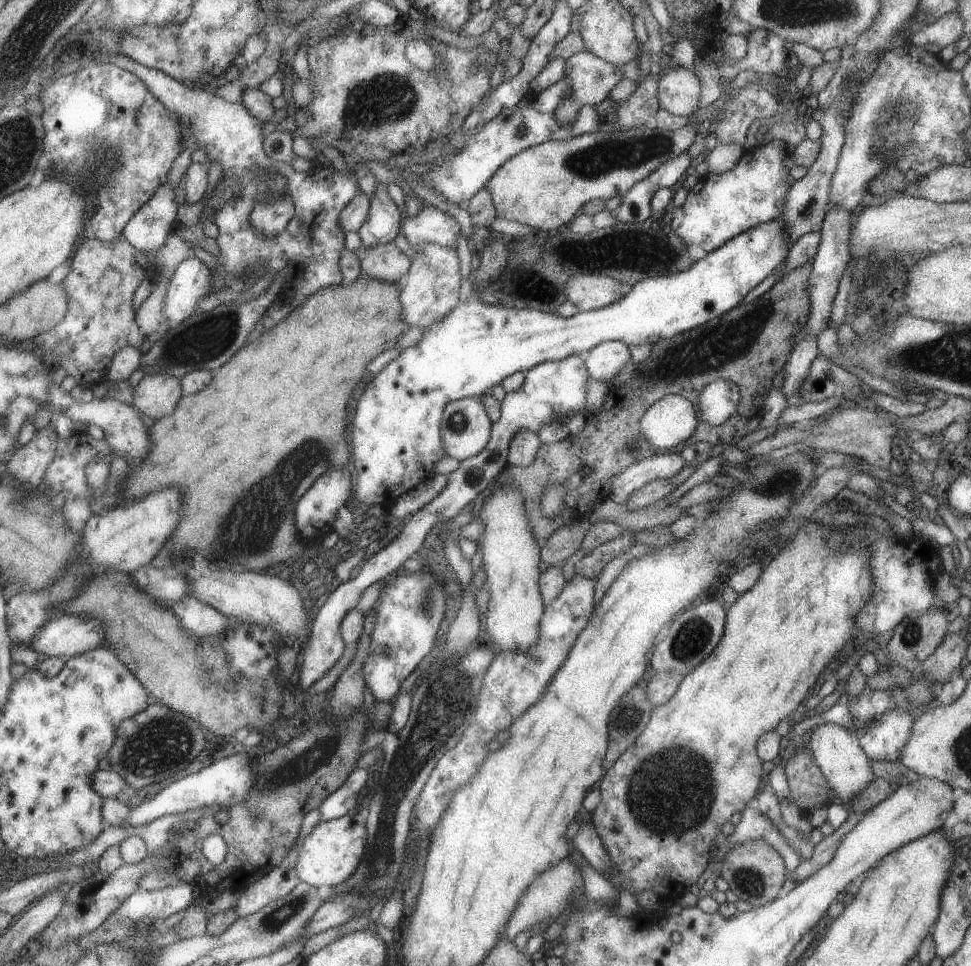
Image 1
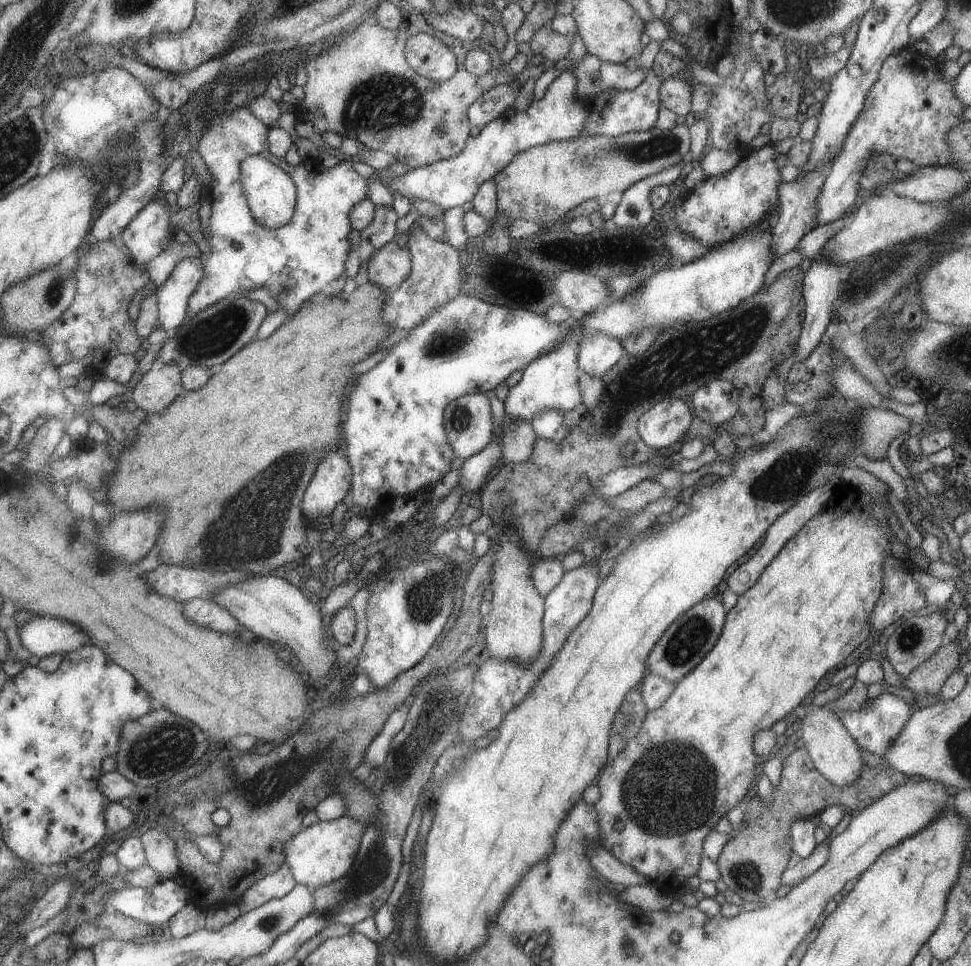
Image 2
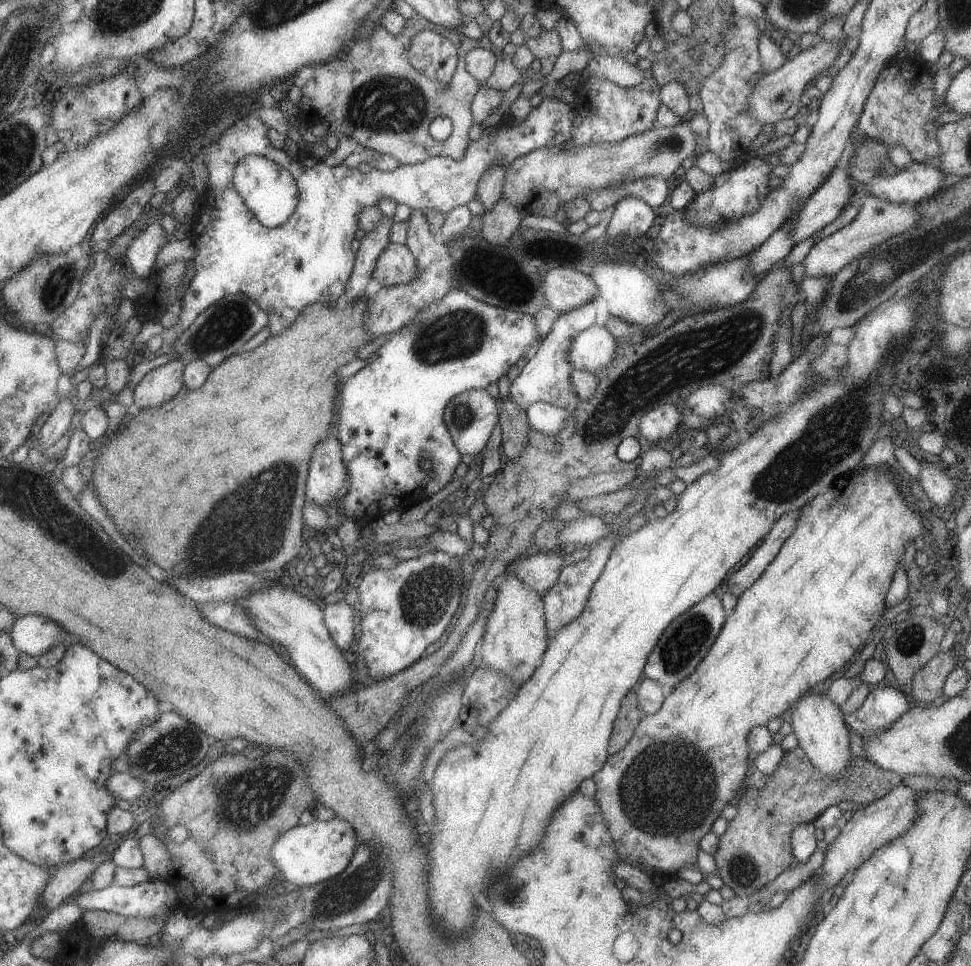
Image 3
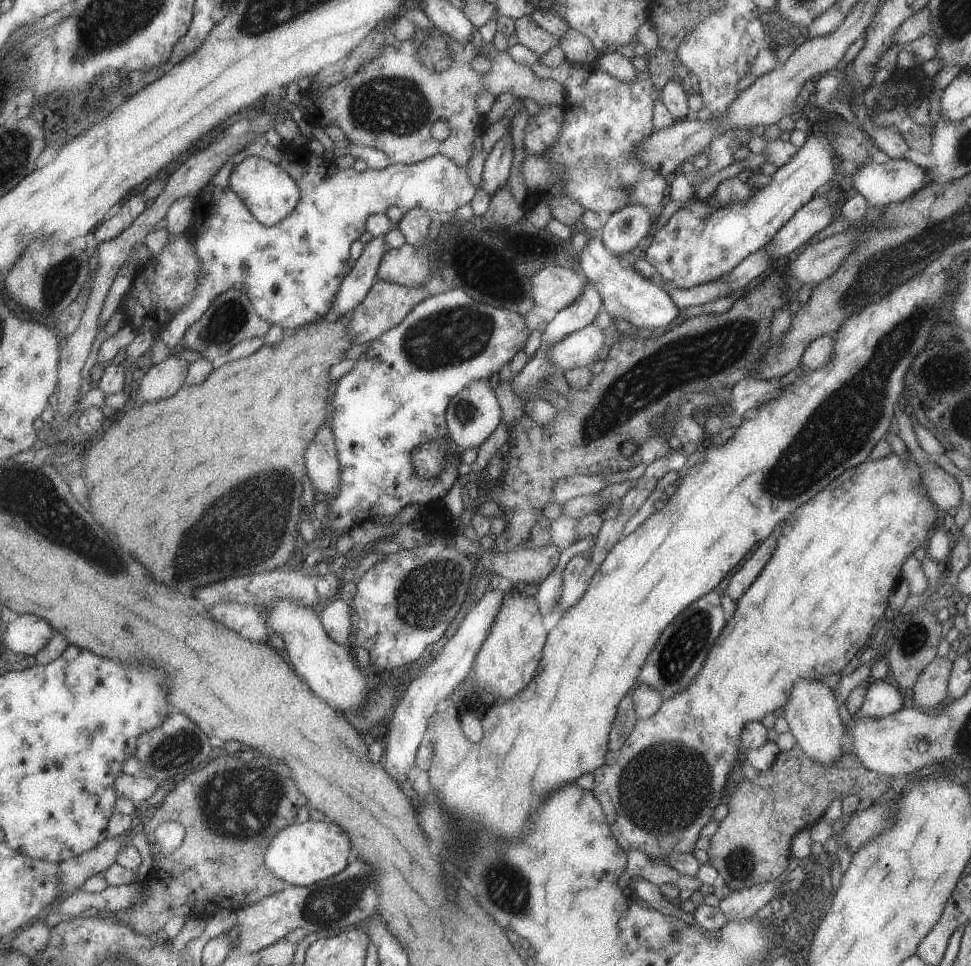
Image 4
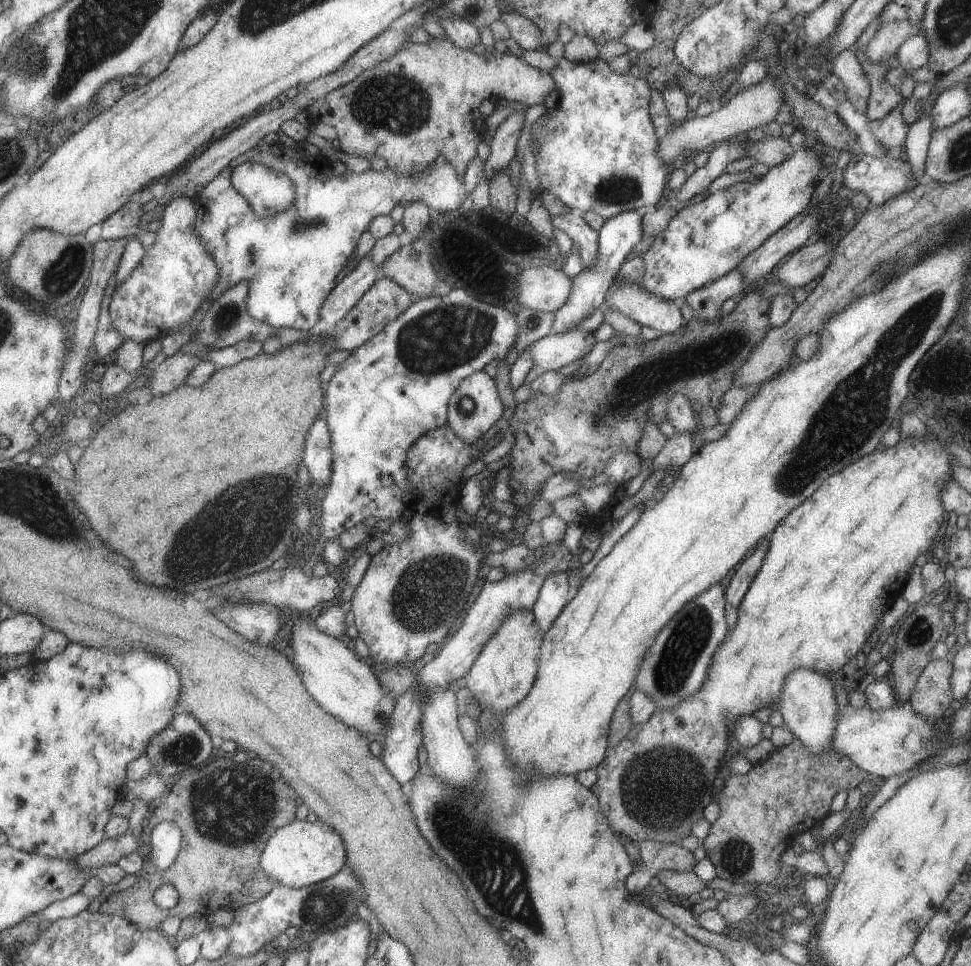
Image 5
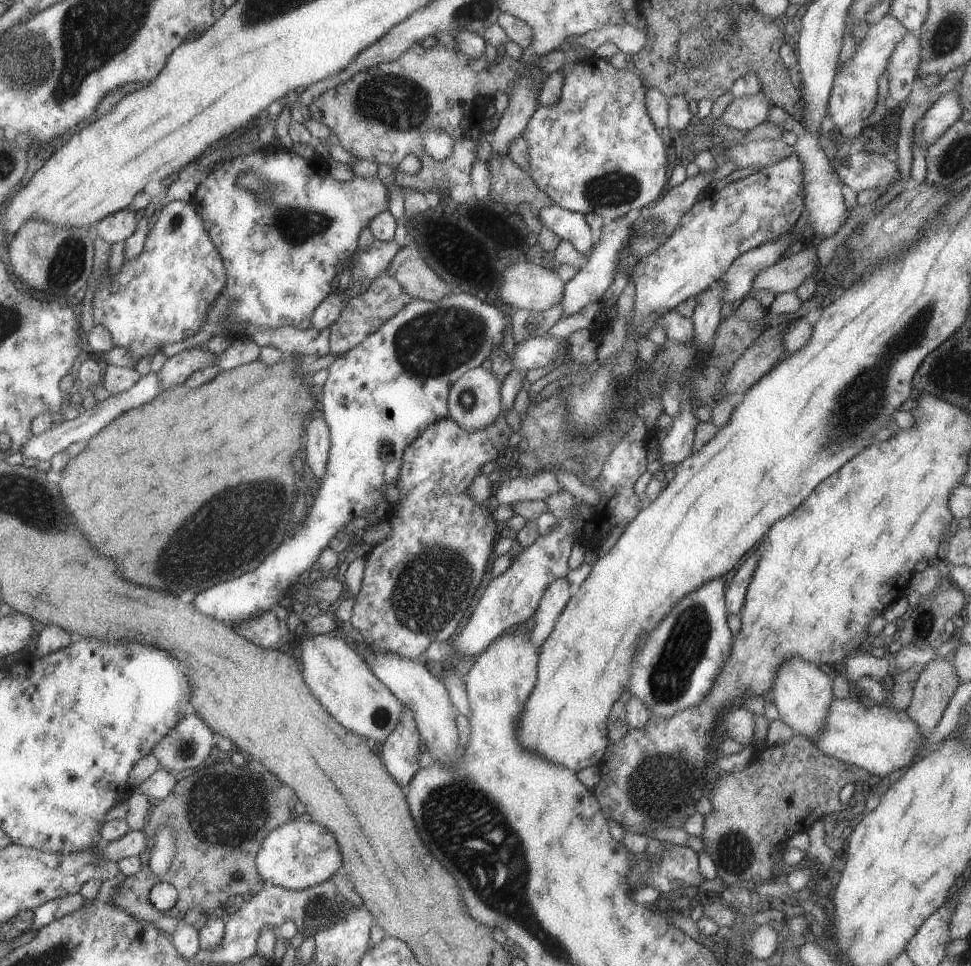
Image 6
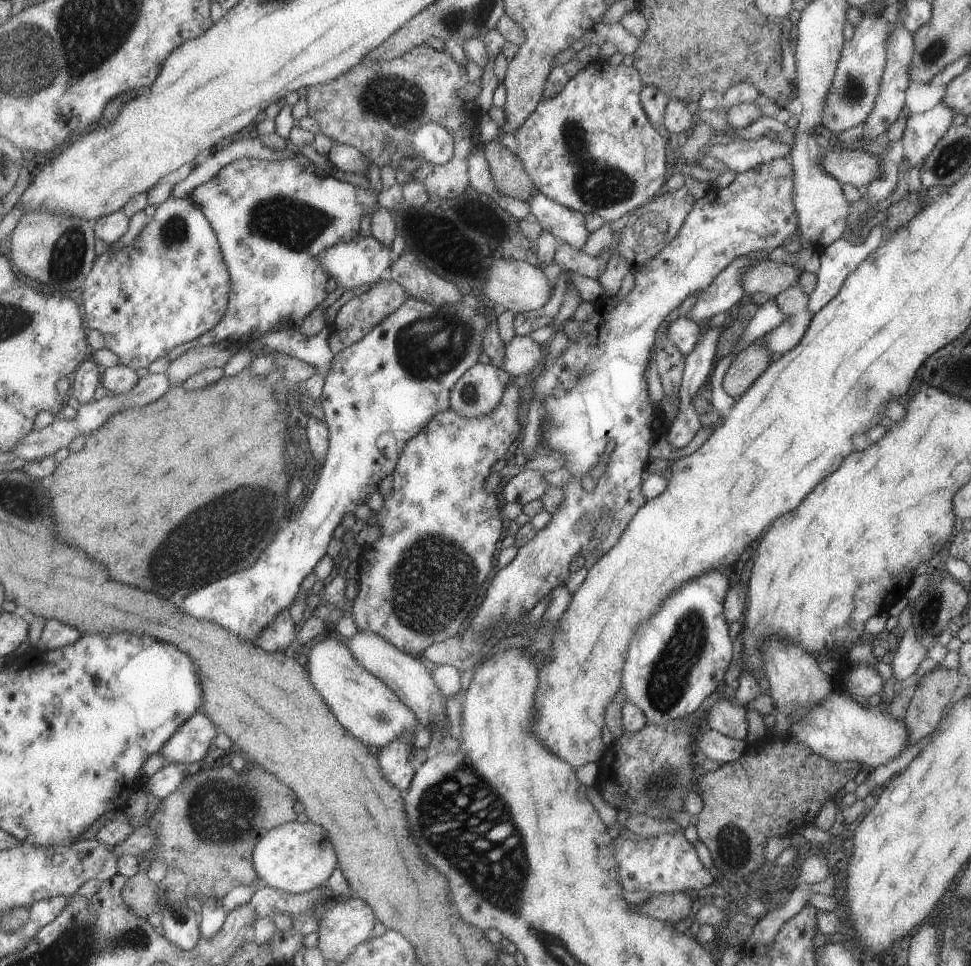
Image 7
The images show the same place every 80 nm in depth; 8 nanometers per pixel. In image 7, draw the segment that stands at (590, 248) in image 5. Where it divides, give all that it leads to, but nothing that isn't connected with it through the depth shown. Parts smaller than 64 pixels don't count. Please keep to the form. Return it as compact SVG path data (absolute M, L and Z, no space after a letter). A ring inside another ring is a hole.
M535 188L535 194L527 202L529 212L541 226L542 231L553 234L562 243L572 248L583 248L590 232L585 228L584 215L550 200L541 190Z

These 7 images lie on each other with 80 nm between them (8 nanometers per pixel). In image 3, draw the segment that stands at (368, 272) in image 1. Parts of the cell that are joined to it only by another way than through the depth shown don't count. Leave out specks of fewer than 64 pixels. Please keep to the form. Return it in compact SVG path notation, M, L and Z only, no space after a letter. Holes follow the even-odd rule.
M389 243L379 254L371 276L382 287L408 283L416 273L417 260L403 244Z

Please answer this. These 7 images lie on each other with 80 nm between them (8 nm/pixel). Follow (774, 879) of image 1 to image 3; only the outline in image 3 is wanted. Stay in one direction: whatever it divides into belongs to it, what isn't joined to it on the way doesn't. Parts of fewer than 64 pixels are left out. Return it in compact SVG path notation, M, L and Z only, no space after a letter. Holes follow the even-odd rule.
M799 746L783 753L775 772L766 778L765 787L756 789L748 783L746 788L734 800L737 813L728 822L728 829L718 838L718 846L713 860L716 864L716 874L721 877L725 885L733 890L735 895L749 896L770 883L780 872L789 866L792 860L790 845L790 832L801 823L813 822L827 807L836 805L838 802L851 802L865 806L884 797L892 788L901 784L898 774L882 769L874 762L864 760L863 757L854 757L849 766L840 777L830 777L819 772L806 757L803 749Z

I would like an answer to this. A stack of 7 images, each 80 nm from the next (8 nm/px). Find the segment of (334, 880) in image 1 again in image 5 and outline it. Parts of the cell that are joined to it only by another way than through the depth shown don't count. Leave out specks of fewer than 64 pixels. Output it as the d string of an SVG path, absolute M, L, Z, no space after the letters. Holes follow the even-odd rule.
M293 820L267 838L265 847L259 854L259 868L272 883L293 889L303 888L322 882L345 868L345 848L335 830L323 822Z

